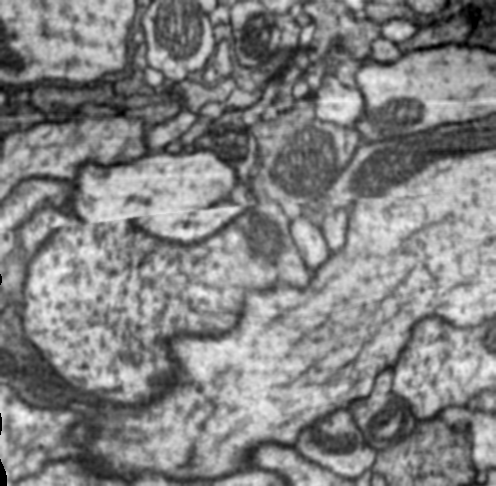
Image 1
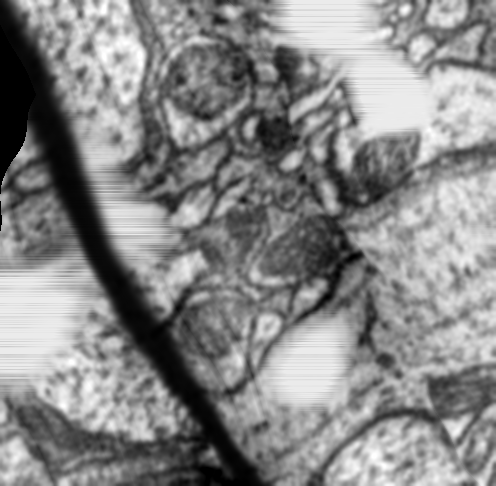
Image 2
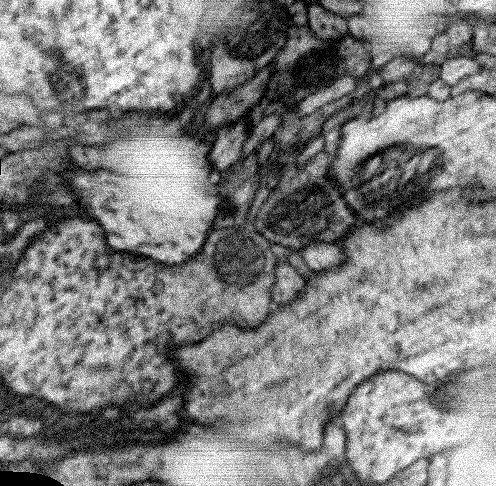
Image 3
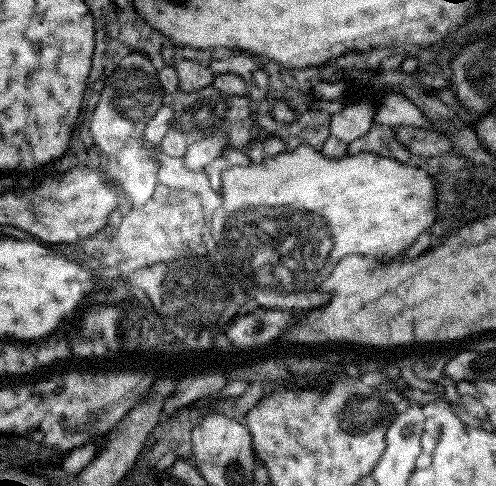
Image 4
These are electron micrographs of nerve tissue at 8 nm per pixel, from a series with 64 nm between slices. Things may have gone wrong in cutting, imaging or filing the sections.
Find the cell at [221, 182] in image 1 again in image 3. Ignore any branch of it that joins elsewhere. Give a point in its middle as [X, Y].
[165, 221]

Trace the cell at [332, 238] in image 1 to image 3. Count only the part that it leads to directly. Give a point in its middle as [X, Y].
[320, 255]

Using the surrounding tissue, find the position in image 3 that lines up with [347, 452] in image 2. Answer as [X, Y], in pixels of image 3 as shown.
[365, 396]

